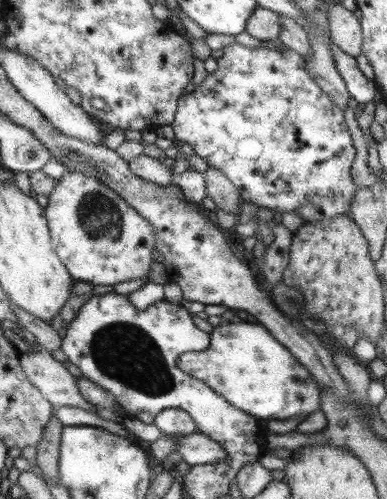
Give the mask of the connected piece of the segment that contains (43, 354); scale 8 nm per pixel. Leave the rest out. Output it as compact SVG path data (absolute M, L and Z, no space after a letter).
M40 347L35 353L21 352L19 362L26 377L54 408L71 406L98 412L98 408L80 394L78 378L71 375L64 363L57 361L48 350Z

